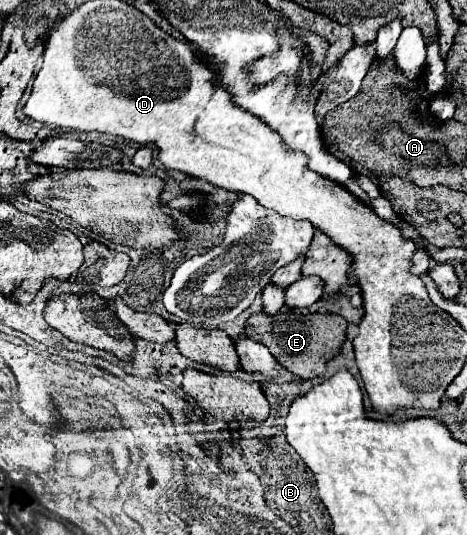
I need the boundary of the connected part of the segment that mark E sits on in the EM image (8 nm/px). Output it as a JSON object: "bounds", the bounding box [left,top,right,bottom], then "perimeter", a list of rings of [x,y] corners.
{"bounds":[246,309,346,379],"perimeter":[[[284,309],[274,319],[264,313],[250,315],[246,323],[246,335],[270,349],[276,361],[286,367],[292,375],[300,379],[316,379],[324,373],[326,363],[340,353],[342,343],[346,341],[346,319],[330,313],[314,313],[314,315],[298,315],[296,311]]]}

